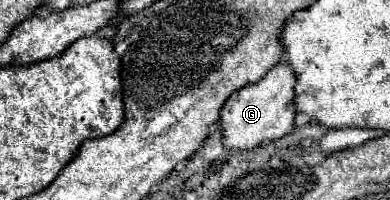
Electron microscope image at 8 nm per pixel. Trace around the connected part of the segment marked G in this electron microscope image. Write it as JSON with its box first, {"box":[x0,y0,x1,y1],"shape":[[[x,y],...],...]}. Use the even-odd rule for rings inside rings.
{"box":[220,62,296,150],"shape":[[[278,62],[262,80],[236,90],[224,104],[220,116],[224,130],[224,146],[234,150],[252,150],[264,140],[278,140],[290,134],[296,118],[294,86],[296,74],[292,74],[292,68],[286,62]]]}

